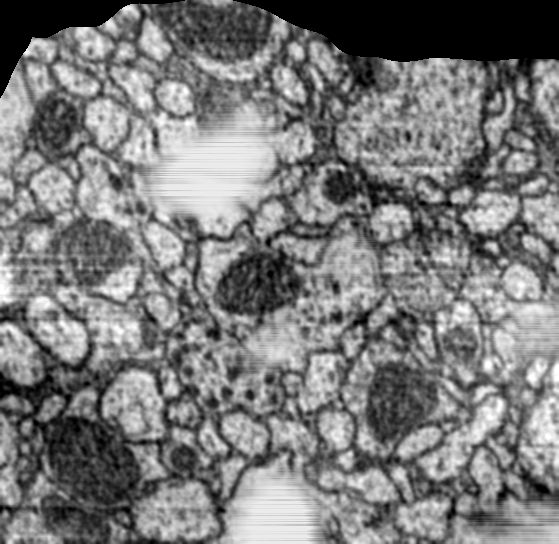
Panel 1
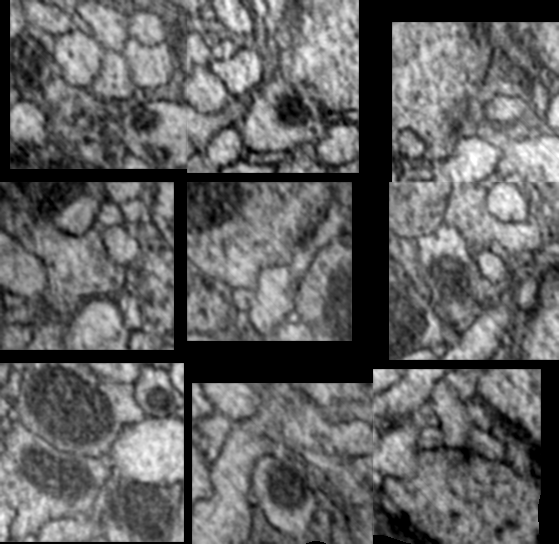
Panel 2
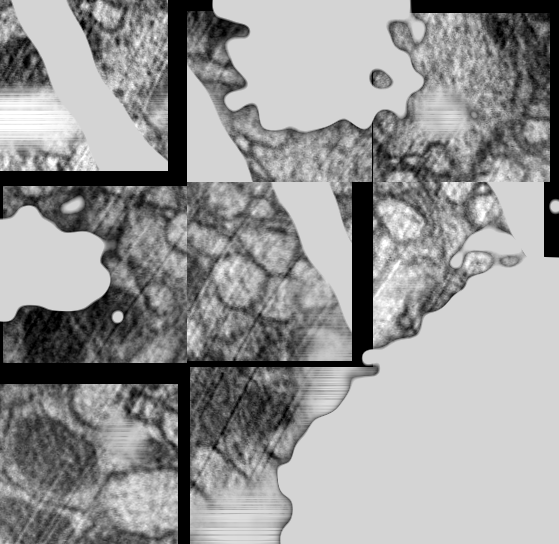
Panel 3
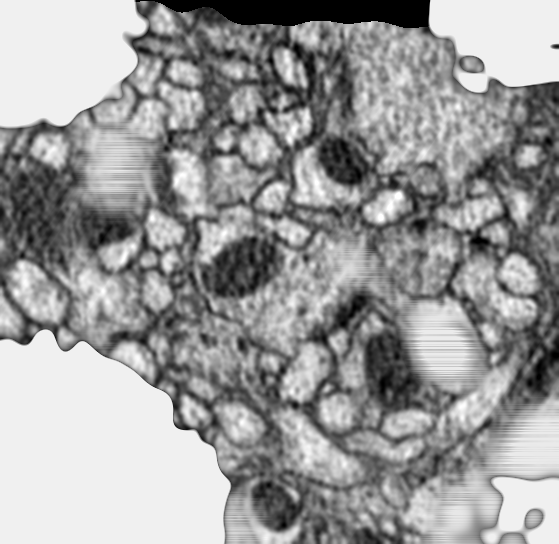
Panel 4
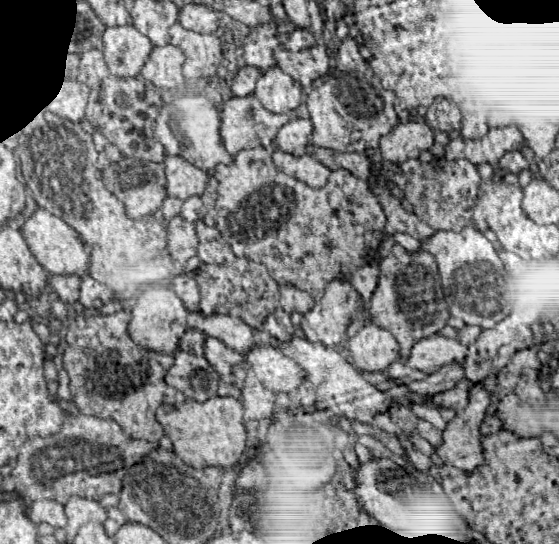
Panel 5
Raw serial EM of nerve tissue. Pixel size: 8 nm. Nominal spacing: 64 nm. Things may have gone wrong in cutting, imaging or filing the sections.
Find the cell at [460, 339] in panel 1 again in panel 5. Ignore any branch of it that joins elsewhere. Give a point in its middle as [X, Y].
[476, 286]

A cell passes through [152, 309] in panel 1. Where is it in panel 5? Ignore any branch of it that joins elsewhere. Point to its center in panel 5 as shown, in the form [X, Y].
[183, 242]

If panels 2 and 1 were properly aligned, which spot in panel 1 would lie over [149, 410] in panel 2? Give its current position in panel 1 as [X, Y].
[173, 469]

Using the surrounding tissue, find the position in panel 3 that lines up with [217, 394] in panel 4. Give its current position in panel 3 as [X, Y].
[380, 195]

